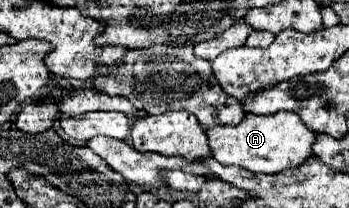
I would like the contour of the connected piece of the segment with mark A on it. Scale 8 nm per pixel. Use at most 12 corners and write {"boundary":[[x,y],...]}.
{"boundary":[[293,112],[207,130],[213,158],[255,174],[297,168],[317,132]]}

